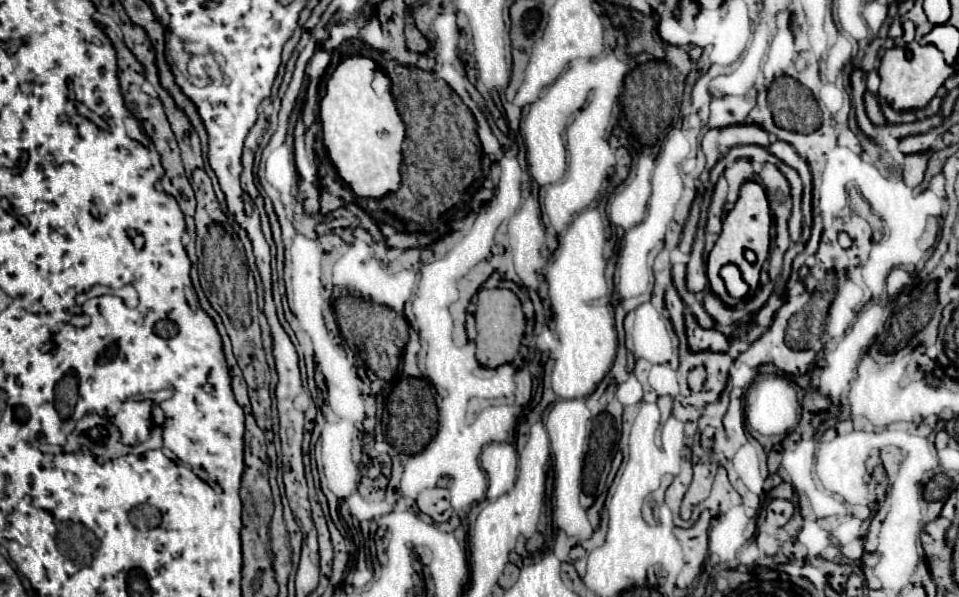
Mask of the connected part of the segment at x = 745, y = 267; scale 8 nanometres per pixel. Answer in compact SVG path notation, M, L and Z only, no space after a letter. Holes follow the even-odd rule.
M746 181L742 187L740 187L740 197L736 201L736 205L732 207L732 211L728 211L726 219L724 219L724 227L722 227L722 233L718 237L718 241L714 243L710 255L708 255L708 265L706 265L706 275L708 275L708 281L710 281L710 287L712 291L726 303L726 305L736 305L740 299L734 299L728 295L726 287L724 287L724 281L720 277L720 269L728 263L734 263L740 271L742 271L742 277L744 281L750 285L750 295L754 295L756 287L758 287L758 279L760 279L760 271L762 271L762 265L768 257L768 251L770 251L770 225L772 225L772 215L770 215L770 207L768 207L768 197L766 197L766 191L762 185L758 185L756 181ZM750 249L754 251L756 255L756 263L748 263L746 257L744 257L744 251Z

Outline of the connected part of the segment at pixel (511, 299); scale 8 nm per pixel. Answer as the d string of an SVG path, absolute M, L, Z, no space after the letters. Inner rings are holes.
M480 289L476 301L476 359L484 367L498 367L510 363L518 349L524 335L524 321L522 319L522 305L518 297L510 289ZM514 323L514 325L512 325Z

